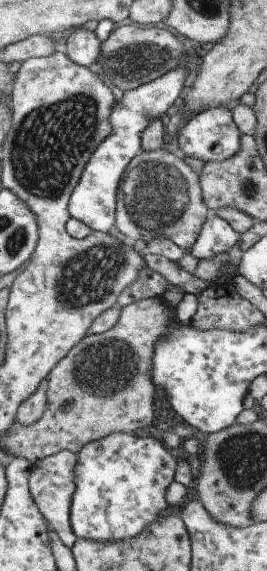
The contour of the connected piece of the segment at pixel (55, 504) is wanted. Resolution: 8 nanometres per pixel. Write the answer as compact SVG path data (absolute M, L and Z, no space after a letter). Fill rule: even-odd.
M61 450L58 453L42 457L40 461L34 461L29 466L29 478L26 486L29 487L30 498L33 498L37 509L48 526L58 535L58 542L62 546L69 547L76 538L68 524L67 514L71 494L74 492L74 466L78 464L75 453Z

